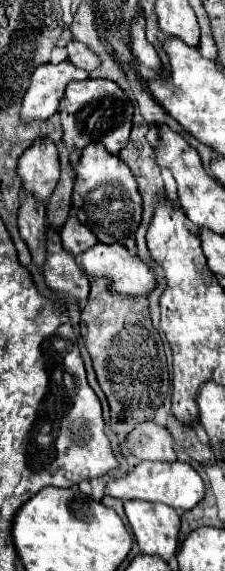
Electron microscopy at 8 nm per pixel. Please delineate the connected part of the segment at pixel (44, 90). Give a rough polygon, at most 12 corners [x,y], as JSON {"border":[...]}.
{"border":[[39,65],[23,97],[21,119],[57,113],[69,81],[89,73],[71,65]]}

